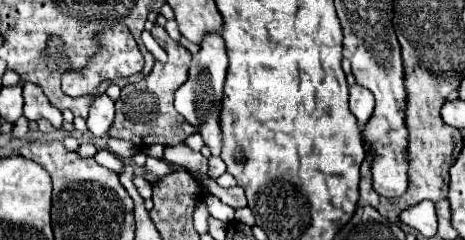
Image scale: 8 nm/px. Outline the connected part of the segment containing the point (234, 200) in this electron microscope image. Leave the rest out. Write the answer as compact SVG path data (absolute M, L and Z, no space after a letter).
M209 180L207 190L209 190L211 194L215 194L221 202L229 204L231 208L243 208L243 206L247 206L245 194L243 194L243 190L241 190L239 186L235 186L235 188L221 188L217 182Z

